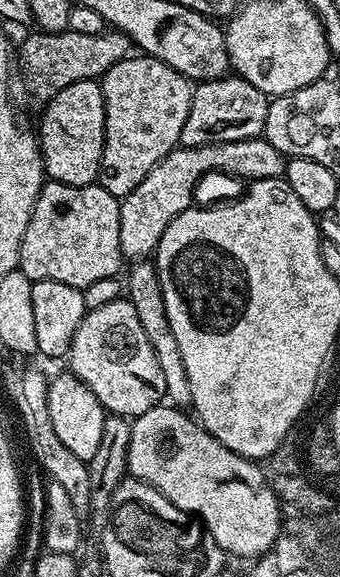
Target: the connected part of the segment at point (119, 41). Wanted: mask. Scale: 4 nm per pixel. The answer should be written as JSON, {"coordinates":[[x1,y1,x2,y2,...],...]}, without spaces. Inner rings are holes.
{"coordinates":[[69,29,48,33,38,31,33,33,22,44,16,47,16,67,22,70,26,78,26,87,30,95,39,105,49,103,60,89,68,89,72,81,101,80,103,75,112,69,122,59,131,54,132,44,130,38,123,31,113,29,103,30,96,35,76,33]]}

